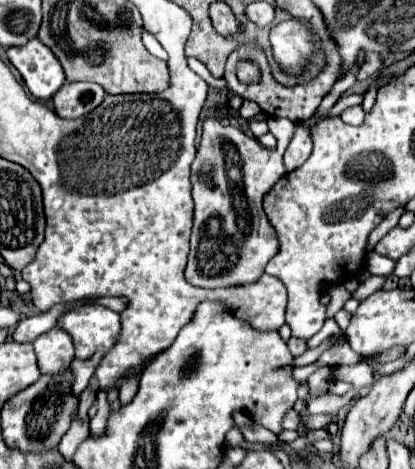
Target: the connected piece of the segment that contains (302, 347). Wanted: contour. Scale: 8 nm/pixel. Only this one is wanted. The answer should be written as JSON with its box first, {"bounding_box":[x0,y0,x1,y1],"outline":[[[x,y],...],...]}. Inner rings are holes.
{"bounding_box":[287,337,309,357],"outline":[[[291,337],[287,341],[287,347],[289,347],[289,351],[291,351],[293,357],[299,357],[299,355],[303,355],[309,349],[307,347],[307,339],[297,339],[297,337]]]}

